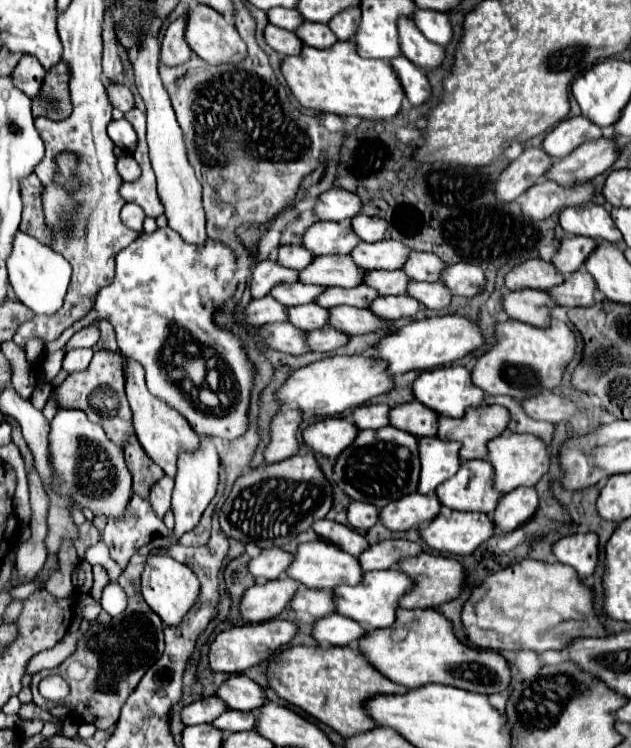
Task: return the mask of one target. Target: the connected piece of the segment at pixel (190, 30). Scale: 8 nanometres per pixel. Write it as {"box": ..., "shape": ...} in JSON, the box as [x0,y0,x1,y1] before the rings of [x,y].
{"box":[186,4,246,64],"shape":[[[196,4],[188,12],[186,42],[208,64],[236,64],[246,58],[246,44],[234,24],[216,10]]]}

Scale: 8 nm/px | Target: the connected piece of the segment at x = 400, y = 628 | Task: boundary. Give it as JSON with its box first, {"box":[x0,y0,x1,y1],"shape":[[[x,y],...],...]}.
{"box":[358,608,510,696],"shape":[[[400,608],[396,622],[390,628],[370,630],[364,640],[358,640],[358,648],[366,654],[376,670],[406,688],[418,688],[424,684],[448,684],[490,696],[504,692],[510,684],[510,666],[500,652],[466,646],[456,638],[452,622],[432,608]]]}

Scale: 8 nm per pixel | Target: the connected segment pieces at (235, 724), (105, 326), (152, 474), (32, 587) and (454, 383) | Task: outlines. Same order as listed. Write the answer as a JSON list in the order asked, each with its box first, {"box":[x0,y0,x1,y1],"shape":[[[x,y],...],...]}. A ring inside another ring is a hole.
[{"box":[212,710,256,732],"shape":[[[226,710],[212,726],[224,730],[224,732],[242,732],[242,730],[254,730],[256,728],[256,714],[254,712],[236,712]]]},{"box":[94,320,118,352],"shape":[[[106,320],[94,322],[94,324],[98,324],[98,326],[100,326],[100,332],[102,332],[100,342],[96,342],[96,350],[112,350],[112,352],[116,352],[116,350],[118,350],[118,344],[112,324],[106,322]]]},{"box":[124,436,164,498],"shape":[[[132,436],[126,444],[124,450],[124,458],[128,464],[128,470],[132,472],[132,490],[134,494],[148,498],[152,484],[156,484],[164,472],[160,470],[160,466],[156,466],[146,454],[144,450],[140,450],[140,444],[136,442],[136,436]]]},{"box":[11,580,38,599],"shape":[[[33,580],[29,583],[20,585],[11,590],[11,596],[15,599],[25,599],[30,596],[38,587],[38,581]]]},{"box":[414,366,484,418],"shape":[[[446,366],[422,372],[414,382],[414,396],[440,416],[460,418],[468,408],[480,408],[484,392],[474,386],[470,370],[464,366]]]}]

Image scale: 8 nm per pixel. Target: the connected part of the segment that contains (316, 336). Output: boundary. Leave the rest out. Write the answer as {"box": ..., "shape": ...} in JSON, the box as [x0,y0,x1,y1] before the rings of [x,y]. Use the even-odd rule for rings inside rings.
{"box":[308,326,350,352],"shape":[[[324,326],[308,334],[308,344],[312,346],[312,352],[330,352],[344,346],[348,340],[350,340],[348,334],[342,334],[332,326]]]}

